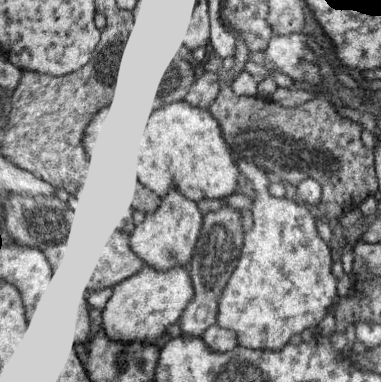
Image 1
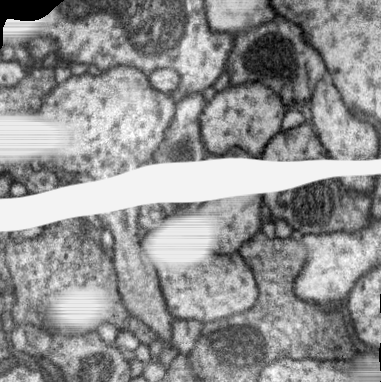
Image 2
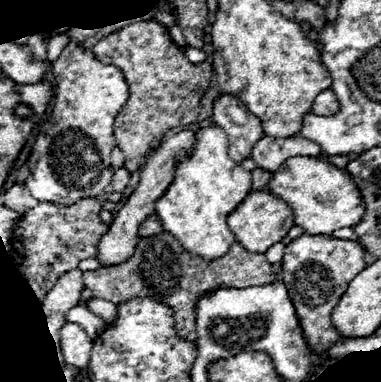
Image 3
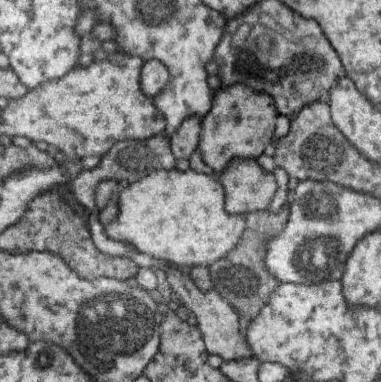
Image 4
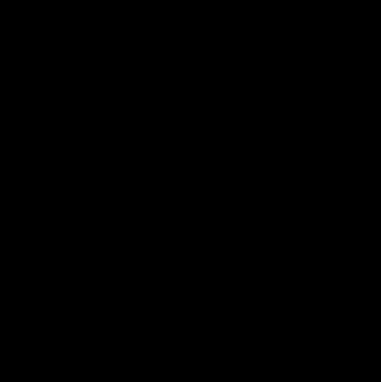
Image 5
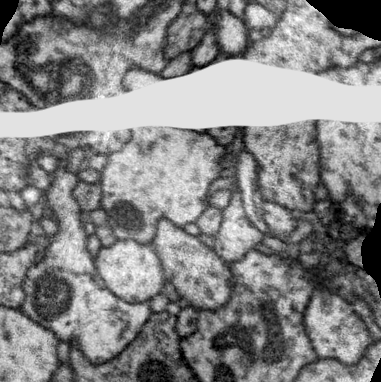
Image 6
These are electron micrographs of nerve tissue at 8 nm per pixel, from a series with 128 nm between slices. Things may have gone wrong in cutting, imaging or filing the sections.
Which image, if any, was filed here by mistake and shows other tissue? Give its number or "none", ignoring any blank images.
none

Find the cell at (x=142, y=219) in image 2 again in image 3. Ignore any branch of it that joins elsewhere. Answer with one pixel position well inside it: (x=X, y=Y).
(x=243, y=130)

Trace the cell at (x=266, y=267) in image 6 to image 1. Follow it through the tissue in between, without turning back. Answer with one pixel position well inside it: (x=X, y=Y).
(x=115, y=366)

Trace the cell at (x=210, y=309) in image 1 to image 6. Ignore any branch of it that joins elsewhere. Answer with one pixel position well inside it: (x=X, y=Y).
(x=209, y=221)

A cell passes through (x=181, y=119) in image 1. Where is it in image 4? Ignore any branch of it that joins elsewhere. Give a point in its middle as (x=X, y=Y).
(x=180, y=215)

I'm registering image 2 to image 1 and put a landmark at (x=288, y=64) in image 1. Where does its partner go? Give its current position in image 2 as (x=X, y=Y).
(x=101, y=374)

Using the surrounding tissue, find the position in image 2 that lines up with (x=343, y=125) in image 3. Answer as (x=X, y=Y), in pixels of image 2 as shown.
(x=183, y=80)

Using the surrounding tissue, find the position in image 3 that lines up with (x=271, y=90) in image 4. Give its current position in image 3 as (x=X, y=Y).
(x=353, y=215)

